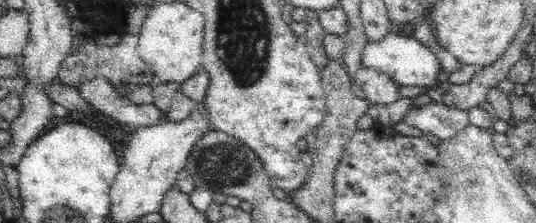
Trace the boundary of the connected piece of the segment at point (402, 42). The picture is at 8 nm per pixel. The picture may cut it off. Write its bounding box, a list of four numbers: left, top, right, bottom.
[361,30,441,88]

